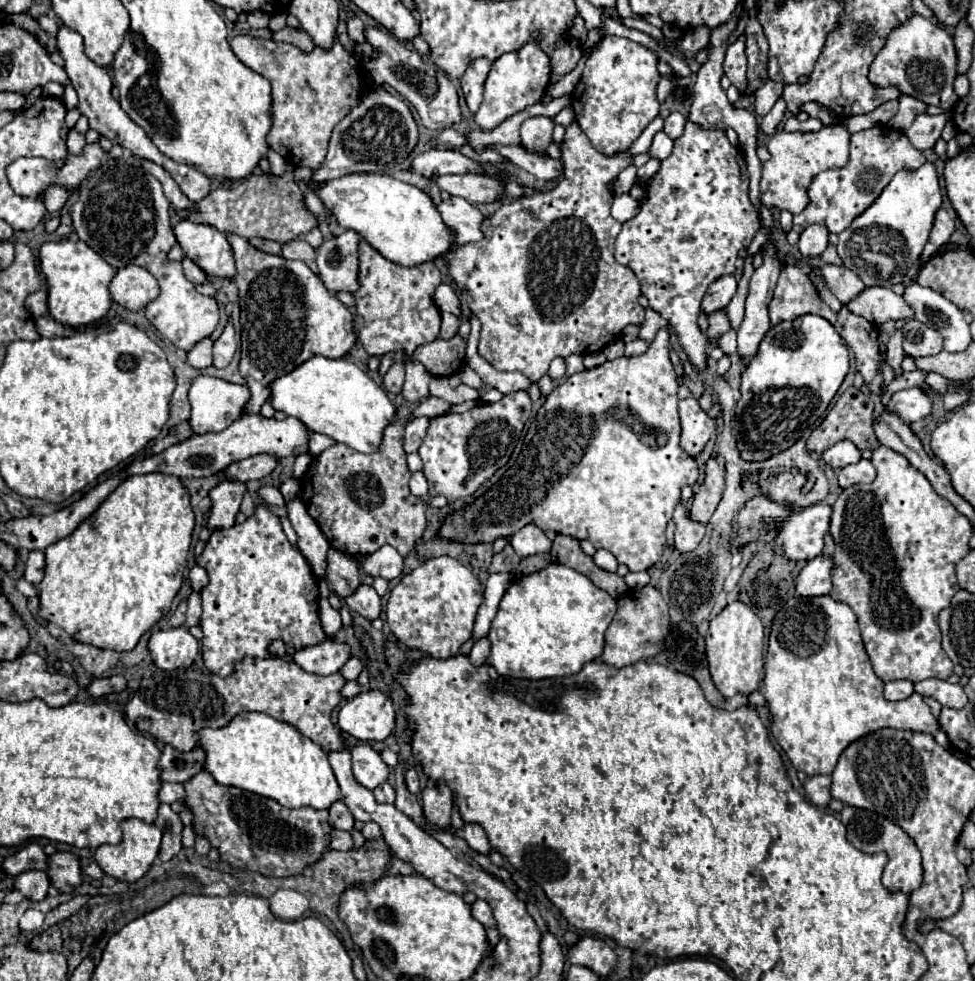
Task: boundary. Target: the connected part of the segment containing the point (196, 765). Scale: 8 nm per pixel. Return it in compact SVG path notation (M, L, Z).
M165 745L157 767L161 771L163 781L185 783L193 775L203 771L203 761L205 761L205 751L201 747L193 747L191 751L181 753L181 751Z

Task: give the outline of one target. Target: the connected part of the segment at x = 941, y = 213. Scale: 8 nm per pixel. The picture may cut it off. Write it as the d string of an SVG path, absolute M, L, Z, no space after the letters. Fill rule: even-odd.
M939 209L939 211L935 213L935 223L933 223L929 241L931 241L933 245L941 247L941 245L945 245L945 243L949 241L949 237L951 237L953 231L955 231L955 225L953 225L951 217L947 215L945 209Z

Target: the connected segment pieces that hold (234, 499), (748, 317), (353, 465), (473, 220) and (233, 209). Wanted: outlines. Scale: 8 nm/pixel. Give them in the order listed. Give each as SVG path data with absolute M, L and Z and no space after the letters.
M221 481L217 487L211 489L209 497L213 501L211 515L207 527L213 529L227 529L235 523L235 515L245 495L245 483L237 481Z
M769 245L763 255L763 265L755 269L751 277L747 305L745 305L745 319L737 331L737 353L741 359L749 359L757 353L759 343L763 341L765 333L771 327L767 305L773 297L779 271L781 271L781 263L777 259L777 251L773 245Z
M399 423L389 425L381 449L371 455L335 443L317 455L301 477L305 507L335 549L349 555L371 555L389 543L401 555L413 551L415 541L425 529L425 507L409 491L411 471L403 449L403 431L405 427Z
M449 197L439 205L443 221L455 231L455 243L465 245L483 239L481 223L485 215L463 197Z
M253 173L239 185L217 187L205 199L195 203L193 209L179 209L175 213L193 223L211 225L223 233L235 233L245 239L271 239L279 245L285 245L291 239L297 239L319 225L317 217L305 207L299 185L295 181L285 181L283 177L275 177L271 173Z

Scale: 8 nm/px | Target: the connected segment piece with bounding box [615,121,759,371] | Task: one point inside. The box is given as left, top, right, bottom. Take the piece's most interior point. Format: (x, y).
(697, 217)

